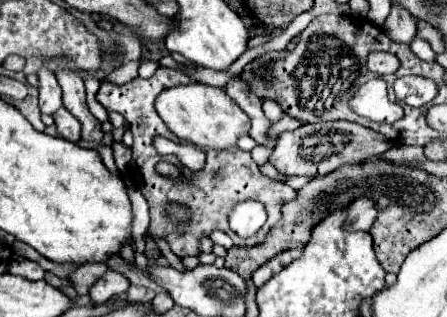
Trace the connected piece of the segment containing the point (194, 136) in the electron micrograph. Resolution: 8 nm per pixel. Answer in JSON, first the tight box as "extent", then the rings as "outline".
{"extent":[156,84,250,148],"outline":[[[186,84],[174,86],[156,98],[156,112],[164,120],[164,124],[182,140],[192,142],[198,148],[228,148],[234,146],[238,136],[246,134],[250,128],[250,120],[244,110],[228,98],[222,88],[206,86],[206,84]]]}

